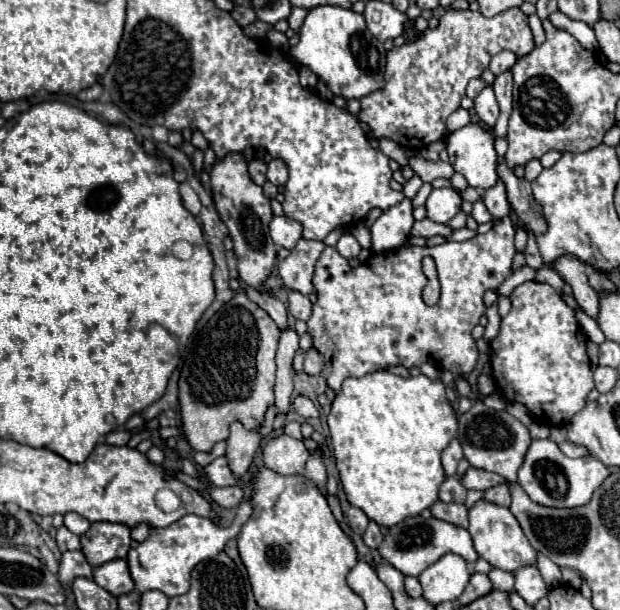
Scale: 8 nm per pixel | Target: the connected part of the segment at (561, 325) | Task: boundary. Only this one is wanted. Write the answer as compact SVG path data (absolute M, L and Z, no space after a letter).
M527 281L511 293L511 311L501 319L501 331L491 341L491 369L501 397L517 401L529 409L537 423L561 427L571 421L587 405L587 395L593 389L593 371L587 357L587 341L575 319L575 311L559 297L559 293L537 281Z

